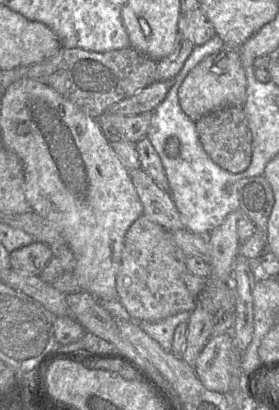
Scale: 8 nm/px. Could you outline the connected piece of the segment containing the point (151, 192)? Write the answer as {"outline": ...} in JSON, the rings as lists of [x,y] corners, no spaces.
{"outline":[[[141,168],[128,170],[143,205],[143,214],[167,231],[185,229],[182,218],[170,196]]]}

